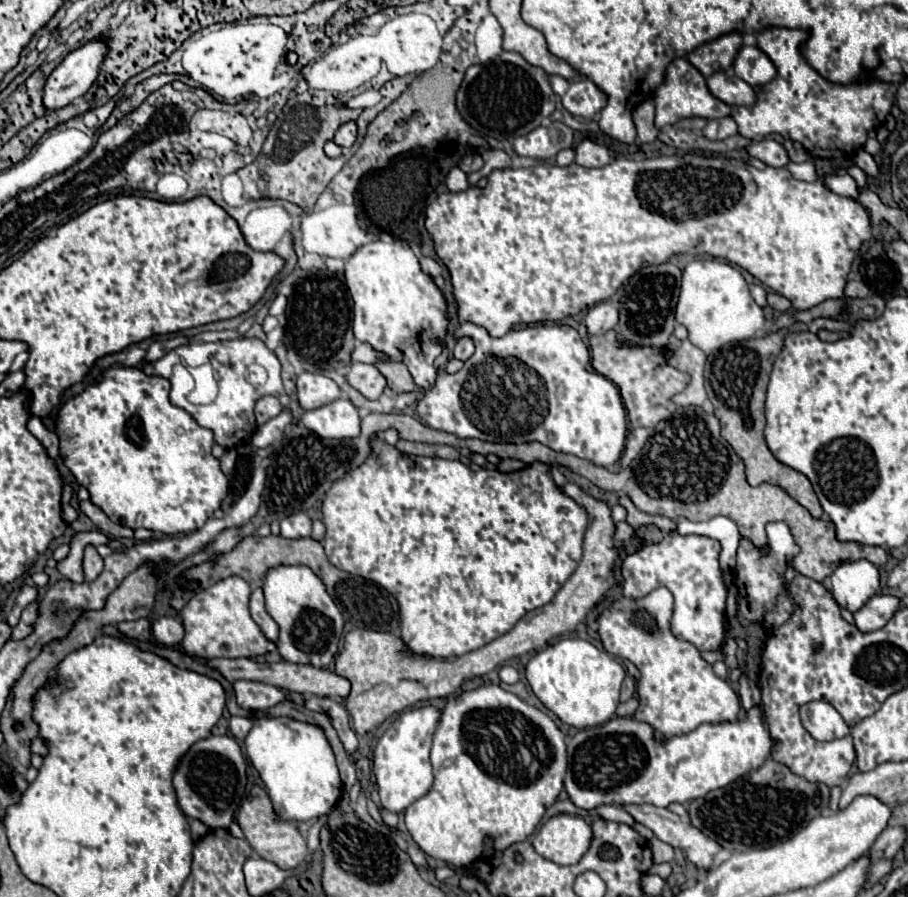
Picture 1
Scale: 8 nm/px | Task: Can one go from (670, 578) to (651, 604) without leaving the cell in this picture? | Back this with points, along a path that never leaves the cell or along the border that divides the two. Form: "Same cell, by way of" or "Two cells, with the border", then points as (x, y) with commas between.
Two cells, with the border (625, 597), (631, 600), (638, 600), (649, 595), (654, 589), (665, 587), (673, 595), (673, 615), (670, 625)

